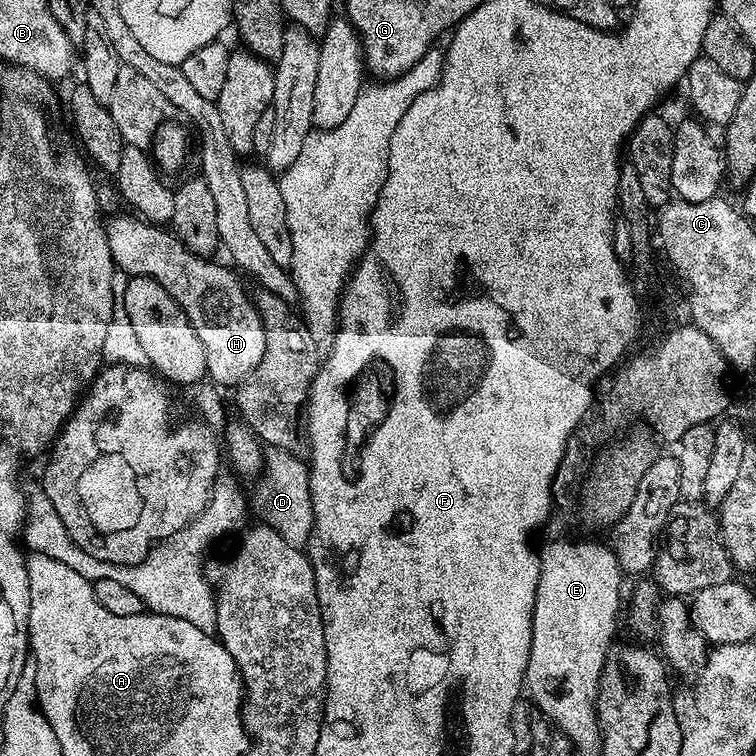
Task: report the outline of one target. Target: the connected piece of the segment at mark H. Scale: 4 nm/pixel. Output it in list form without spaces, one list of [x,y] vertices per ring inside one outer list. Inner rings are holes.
[[[135,214],[127,215],[116,216],[106,224],[113,265],[119,271],[121,268],[128,278],[154,278],[154,282],[158,282],[158,286],[162,286],[162,290],[166,290],[166,294],[170,294],[170,298],[174,298],[174,302],[182,306],[186,318],[190,318],[190,326],[194,326],[194,334],[198,334],[202,341],[202,350],[206,350],[208,380],[225,386],[235,386],[243,382],[256,369],[258,362],[262,362],[262,354],[266,350],[266,330],[262,326],[259,307],[255,303],[252,305],[243,282],[239,280],[241,277],[231,267],[228,269],[215,264],[215,259],[194,254],[167,227],[150,224]]]

